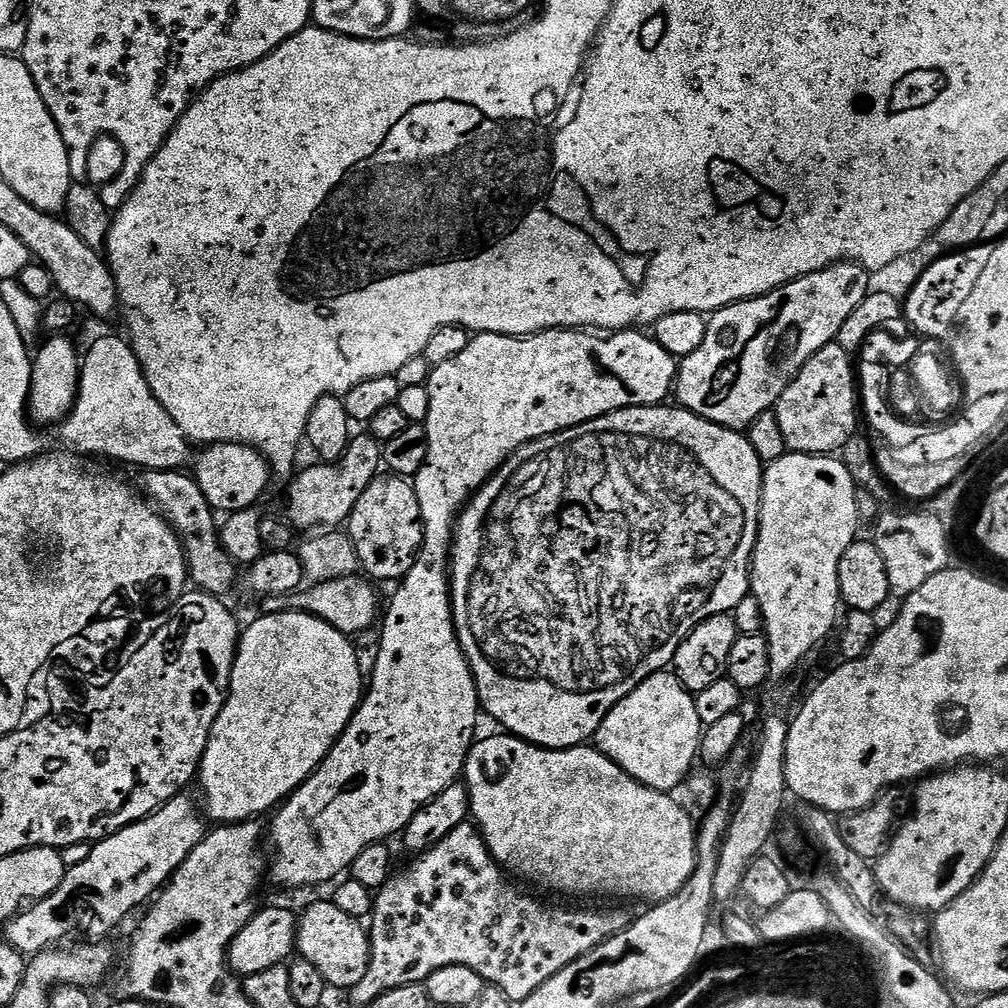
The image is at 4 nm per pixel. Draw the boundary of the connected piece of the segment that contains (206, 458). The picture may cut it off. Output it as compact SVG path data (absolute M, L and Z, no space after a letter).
M234 443L207 445L199 452L192 476L215 513L242 512L258 504L270 477L270 466L260 452L244 444Z

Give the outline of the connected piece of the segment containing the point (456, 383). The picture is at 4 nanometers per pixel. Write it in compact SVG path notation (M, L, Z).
M547 328L547 330L545 330L544 332L536 332L532 336L503 336L502 334L494 334L493 332L482 332L473 335L471 339L469 339L466 350L462 350L462 354L454 354L454 358L450 358L450 362L442 362L441 364L435 365L435 367L433 367L431 371L429 371L428 382L426 385L428 393L430 394L430 414L428 415L426 421L426 427L428 430L428 453L426 454L426 462L422 466L422 470L418 470L418 474L414 477L414 487L416 490L416 497L418 498L418 506L420 507L422 526L424 527L424 543L421 547L420 553L418 553L418 555L416 556L416 561L414 561L414 563L412 563L412 565L410 566L410 570L406 573L406 575L404 575L403 580L399 581L399 583L395 585L396 593L393 594L392 601L390 601L388 604L388 609L386 609L385 612L383 609L382 623L379 625L379 628L381 627L380 645L378 645L376 648L376 661L374 661L372 664L372 681L370 681L369 684L367 681L366 691L363 693L359 708L357 708L356 712L350 718L350 722L346 726L344 733L341 734L339 738L337 738L336 745L328 751L328 756L325 758L325 760L320 763L320 765L316 768L316 771L313 772L312 775L309 776L308 779L305 780L304 783L301 784L300 787L297 788L296 791L293 792L292 795L284 801L283 804L279 805L279 807L275 809L274 815L271 817L271 819L273 818L272 825L270 825L269 828L266 828L266 840L269 840L269 842L272 843L272 848L274 851L276 851L273 856L270 856L270 880L272 876L273 882L276 883L278 887L312 888L315 886L315 884L330 883L329 885L331 885L333 881L335 881L337 878L343 877L345 873L347 873L349 869L351 869L354 858L358 858L358 854L362 854L362 850L366 850L366 846L387 841L389 839L387 836L392 836L395 834L395 832L396 835L403 833L405 826L410 822L410 818L414 818L414 814L418 814L418 810L422 806L426 806L431 802L431 800L433 800L435 796L440 794L442 790L448 788L451 784L457 783L457 781L461 779L464 770L464 760L468 757L468 750L472 747L474 743L474 737L477 735L477 733L475 734L476 715L481 715L482 709L480 707L480 699L476 696L476 683L472 678L472 671L468 666L468 660L464 657L464 651L462 650L462 646L460 645L461 637L456 635L456 622L452 619L450 557L452 554L452 538L454 535L457 519L464 505L467 504L468 501L476 495L477 490L480 489L482 485L489 483L489 481L493 479L491 476L494 475L495 472L503 466L504 459L506 459L507 456L511 454L511 452L518 451L519 448L523 446L523 444L529 443L528 445L531 445L533 442L543 441L549 436L563 434L565 430L567 430L567 428L576 428L580 424L585 424L586 422L590 422L591 420L596 420L600 416L605 416L606 414L610 414L611 412L617 412L618 410L622 410L623 408L650 408L653 406L660 406L663 405L665 401L667 401L664 400L667 398L667 396L671 397L673 395L674 385L676 382L676 373L678 371L677 357L666 354L666 350L662 350L662 346L658 346L658 342L655 340L655 338L653 338L651 335L643 336L643 334L640 332L643 331L625 330L623 332L613 332L611 334L593 334L591 331L577 330L575 328Z

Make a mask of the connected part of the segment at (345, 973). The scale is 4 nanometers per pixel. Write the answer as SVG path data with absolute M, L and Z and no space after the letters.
M331 899L310 905L304 916L302 912L296 929L296 948L299 955L310 962L333 989L350 990L362 982L370 962L371 946L365 925L357 917L342 914Z

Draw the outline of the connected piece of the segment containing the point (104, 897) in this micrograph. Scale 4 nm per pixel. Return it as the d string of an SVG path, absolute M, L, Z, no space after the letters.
M181 794L172 800L168 800L158 810L154 810L146 818L118 830L114 835L105 840L93 843L85 860L80 860L76 865L65 871L62 882L54 894L50 894L45 900L37 900L27 910L7 921L6 939L13 944L21 954L35 954L46 952L49 948L59 945L71 932L93 932L100 936L111 928L116 928L136 907L147 905L159 893L160 889L172 879L178 866L202 842L206 831L205 821L196 813L196 804L188 797Z

